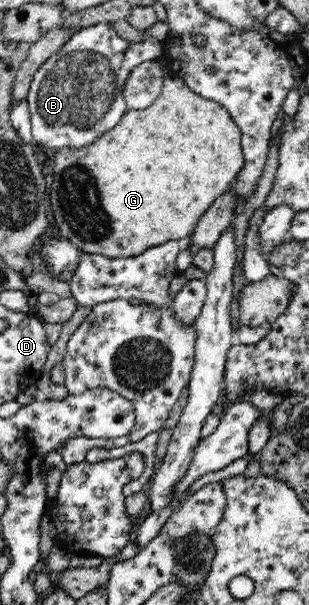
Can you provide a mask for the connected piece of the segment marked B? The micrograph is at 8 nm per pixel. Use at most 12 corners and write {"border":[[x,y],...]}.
{"border":[[85,27],[35,71],[36,148],[93,144],[163,43]]}

